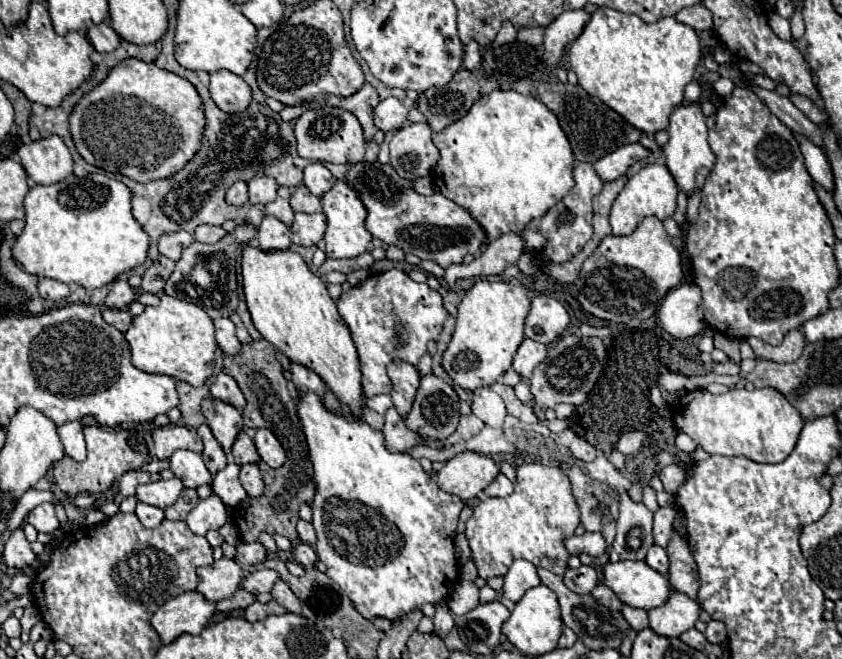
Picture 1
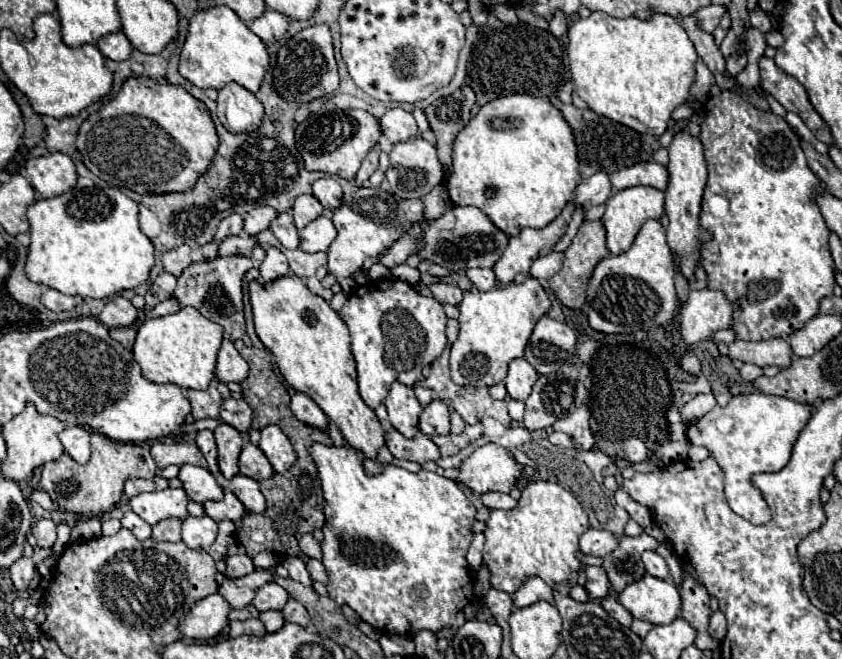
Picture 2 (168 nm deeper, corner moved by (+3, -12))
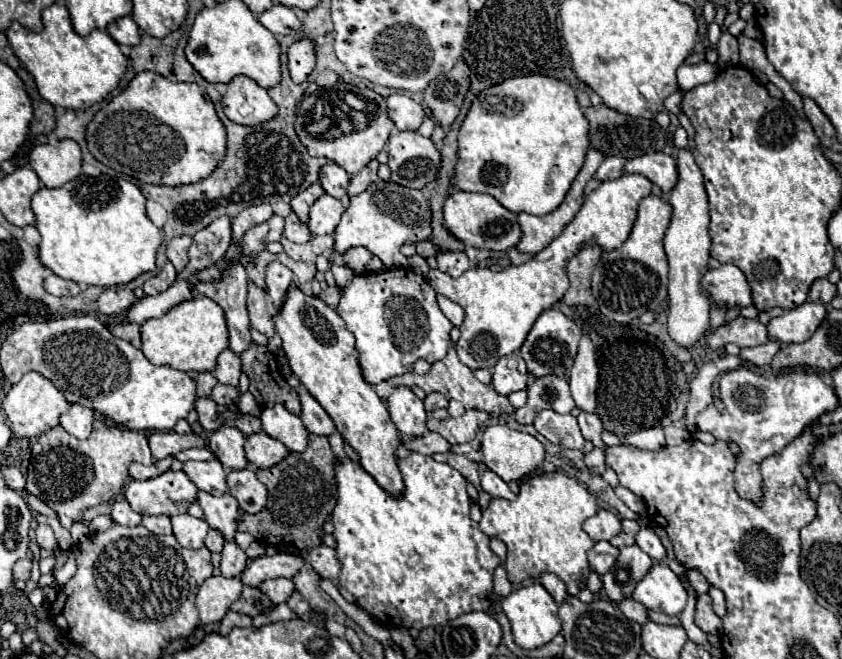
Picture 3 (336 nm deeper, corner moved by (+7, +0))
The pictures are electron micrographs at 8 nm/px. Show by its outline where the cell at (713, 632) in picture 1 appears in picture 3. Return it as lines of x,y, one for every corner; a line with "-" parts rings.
711,587
709,589
709,595
711,595
711,601
713,601
713,611
717,617
723,617
725,615
725,597
721,593
721,589
717,587

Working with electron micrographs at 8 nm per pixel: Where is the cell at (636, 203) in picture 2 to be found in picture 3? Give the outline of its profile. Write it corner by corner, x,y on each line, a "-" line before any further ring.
623,175
623,177
615,179
615,181
603,181
585,199
581,211
563,229
563,233
549,247
545,247
541,253
537,253
531,261
527,261
523,265
511,265
511,267
505,267
503,271
497,271
497,273
491,271
491,269
487,269
487,267
475,267
475,269
465,271
457,279
447,277
445,273
441,273
437,269
429,271
427,281
433,285
435,293
445,295
447,299
451,299
457,305
461,305
463,311
465,311
465,321
459,327
461,329
461,337
459,337
459,341
455,345
459,361
463,365
467,365
471,371
475,371
475,369
491,369
499,361
499,357
515,353
523,345
523,341
525,341
531,325
535,323
535,319
545,309
549,309
553,303
557,303
565,295
565,291
569,289
569,279
567,279
567,273
565,273
565,265
573,257
573,253
577,253
579,247
593,245
593,243
601,245
605,251
613,251
613,249
621,247
625,243
625,239
629,237
629,233
631,233
633,221
637,217
637,205
639,205
639,201
643,197
651,195
651,189
653,189
653,183
647,177
643,177
643,175

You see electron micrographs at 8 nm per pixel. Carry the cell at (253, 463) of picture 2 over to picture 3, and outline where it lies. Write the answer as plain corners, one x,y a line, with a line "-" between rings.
259,431
247,437
245,441
245,457
249,463
253,463
257,469
269,469
277,465
289,451
283,443
267,437
267,433

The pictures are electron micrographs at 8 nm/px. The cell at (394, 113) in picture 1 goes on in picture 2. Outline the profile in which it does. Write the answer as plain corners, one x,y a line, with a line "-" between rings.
389,109
381,119
381,131
385,137
389,137
393,143
397,141
407,141
411,137
415,137
417,131
417,123
413,119
411,113
403,111
403,109

